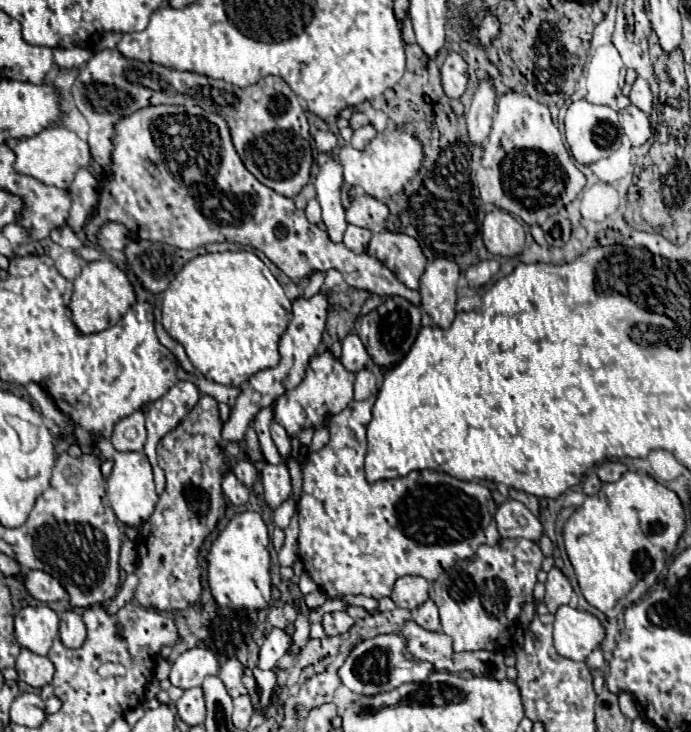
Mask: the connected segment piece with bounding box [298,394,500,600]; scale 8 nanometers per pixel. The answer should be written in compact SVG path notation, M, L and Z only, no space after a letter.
M372 394L370 398L362 400L362 402L350 402L340 414L332 416L332 420L328 422L330 426L330 442L320 448L318 452L310 452L308 454L308 462L302 466L302 474L304 474L304 488L302 488L302 498L298 502L300 508L300 536L298 536L298 556L304 562L306 572L312 576L312 580L320 586L320 590L328 596L342 596L342 594L362 594L362 596L370 596L370 598L384 598L390 594L394 580L406 574L414 574L414 576L422 576L428 582L434 582L442 570L454 566L456 560L464 560L464 558L472 558L476 548L482 544L494 546L500 540L500 534L496 530L496 522L494 522L494 506L490 500L490 490L486 486L482 486L480 482L464 482L458 478L452 478L444 472L432 472L432 470L414 470L412 474L406 474L404 478L394 478L394 480L380 480L380 482L366 482L364 478L364 458L366 458L366 426L372 420L372 402L376 400L376 394Z

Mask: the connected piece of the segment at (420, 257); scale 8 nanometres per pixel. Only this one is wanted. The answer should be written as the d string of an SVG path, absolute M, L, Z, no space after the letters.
M380 230L372 234L366 252L388 266L404 286L418 290L426 258L414 238L408 238L408 234L392 234L390 230Z

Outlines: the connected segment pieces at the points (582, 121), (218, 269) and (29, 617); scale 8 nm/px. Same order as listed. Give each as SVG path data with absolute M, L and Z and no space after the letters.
M576 100L568 106L564 128L566 128L566 142L570 146L570 152L580 164L592 164L600 158L608 158L612 152L618 150L622 138L618 114L608 106L596 106L586 100Z
M248 250L202 254L192 258L162 292L162 326L172 340L180 342L194 364L208 380L224 386L240 386L260 370L274 368L280 360L278 342L292 320L292 302L266 264Z
M36 604L36 606L26 606L16 614L16 638L20 646L32 650L34 654L46 656L52 640L58 636L58 616L54 610L50 610L46 604Z

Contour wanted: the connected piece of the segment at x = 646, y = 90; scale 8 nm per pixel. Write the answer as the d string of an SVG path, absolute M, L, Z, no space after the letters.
M636 78L636 82L632 84L632 90L630 90L628 98L642 112L650 114L650 110L652 110L652 92L650 92L650 86L648 86L648 82L644 78Z

